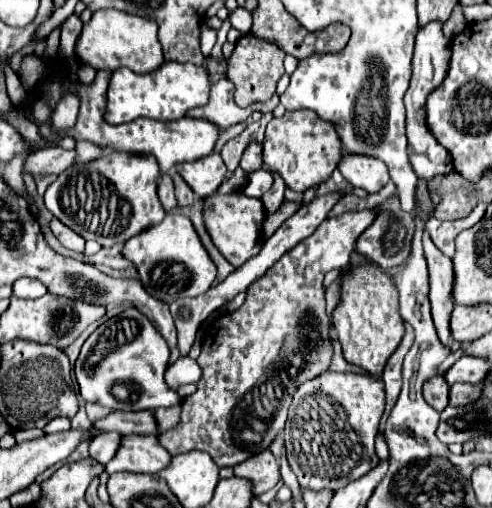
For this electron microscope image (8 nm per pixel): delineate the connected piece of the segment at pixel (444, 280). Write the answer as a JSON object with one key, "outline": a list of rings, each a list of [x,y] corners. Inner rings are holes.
{"outline":[[[424,231],[422,237],[424,243],[424,257],[428,263],[428,273],[430,273],[430,303],[432,303],[432,317],[434,325],[438,331],[438,337],[450,347],[452,337],[450,337],[450,313],[452,313],[452,301],[450,301],[450,291],[452,291],[452,261],[444,257],[440,251],[436,251],[436,245],[428,237],[428,231]]]}

